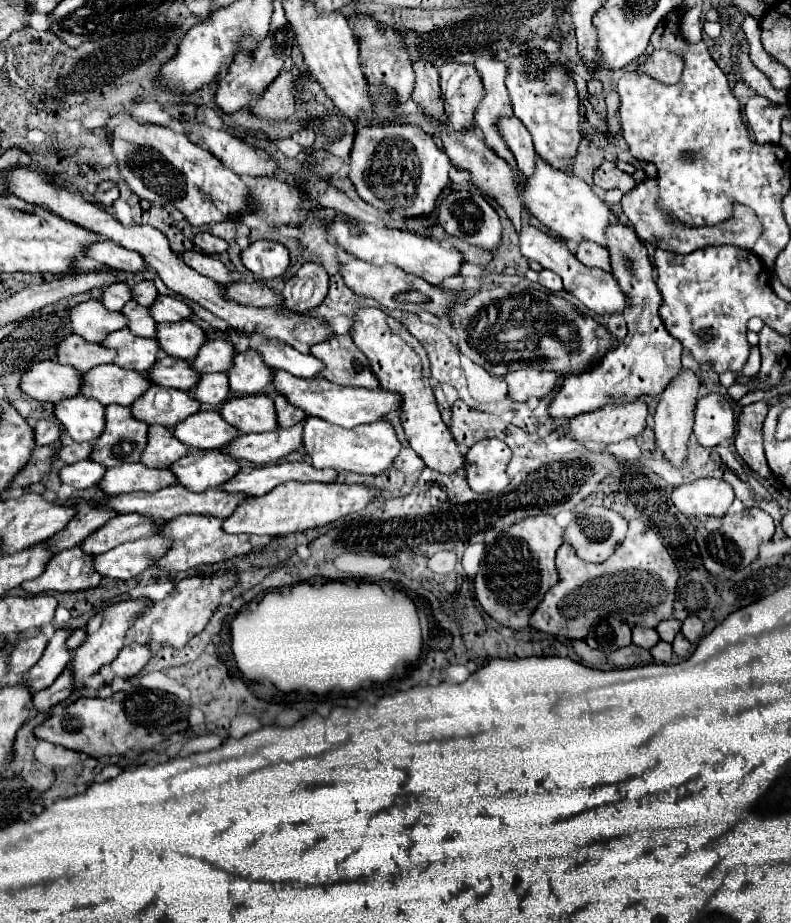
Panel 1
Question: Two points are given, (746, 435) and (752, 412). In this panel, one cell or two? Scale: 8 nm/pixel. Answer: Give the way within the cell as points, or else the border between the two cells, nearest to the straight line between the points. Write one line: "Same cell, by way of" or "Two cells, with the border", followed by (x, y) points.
Same cell, by way of (748, 424)

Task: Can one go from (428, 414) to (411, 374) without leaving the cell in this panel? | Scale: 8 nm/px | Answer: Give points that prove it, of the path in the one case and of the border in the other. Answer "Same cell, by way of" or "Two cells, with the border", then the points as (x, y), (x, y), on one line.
Same cell, by way of (416, 394)

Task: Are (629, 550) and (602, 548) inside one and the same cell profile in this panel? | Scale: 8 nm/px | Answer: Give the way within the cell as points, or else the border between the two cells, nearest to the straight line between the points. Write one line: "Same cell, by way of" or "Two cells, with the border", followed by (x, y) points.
Two cells, with the border (575, 551), (576, 555), (585, 562), (601, 563), (608, 560), (618, 548), (618, 545), (621, 545), (621, 542), (625, 539), (628, 523)

